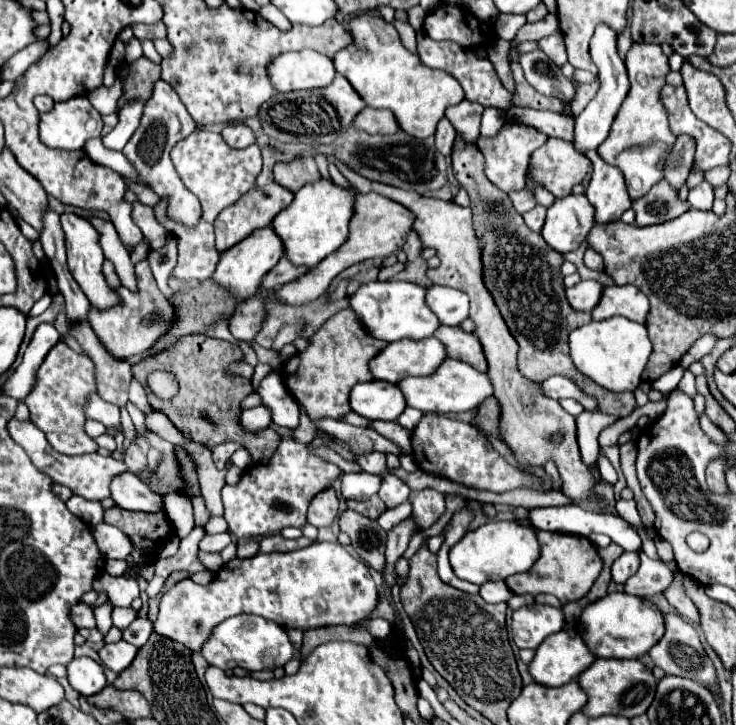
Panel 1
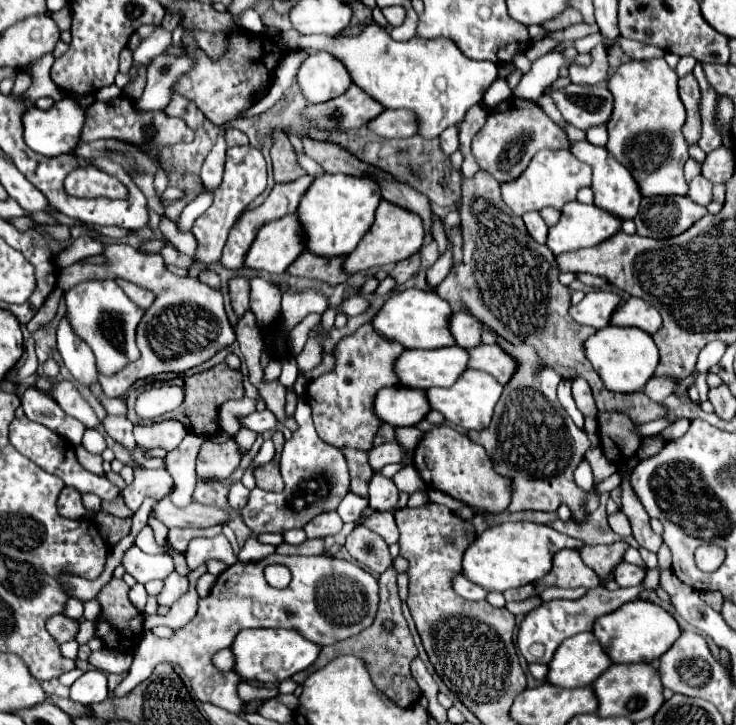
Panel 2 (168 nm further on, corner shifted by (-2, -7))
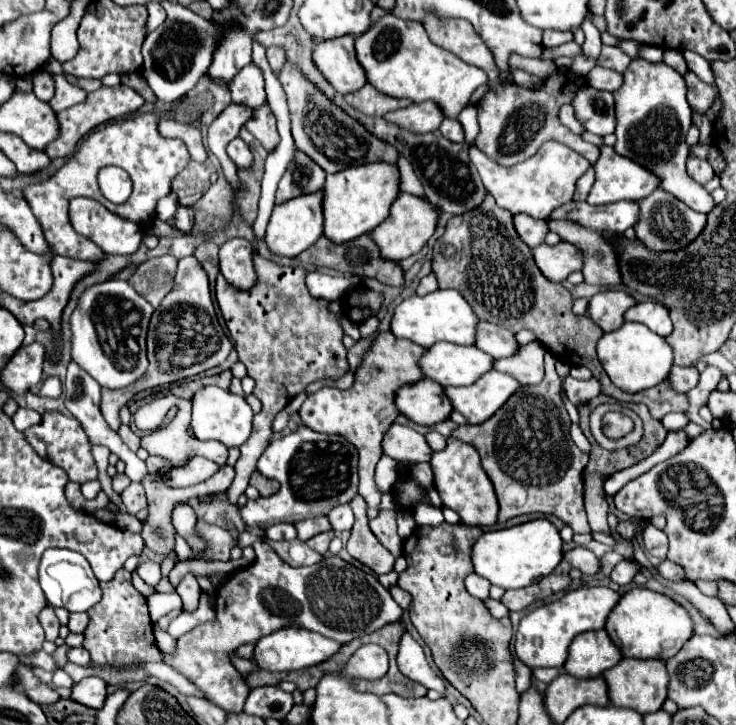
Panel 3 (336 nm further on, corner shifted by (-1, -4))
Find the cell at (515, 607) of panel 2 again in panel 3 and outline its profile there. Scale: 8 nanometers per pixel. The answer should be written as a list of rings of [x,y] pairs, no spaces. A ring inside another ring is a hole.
[[[487,598],[484,600],[484,603],[486,604],[490,614],[492,614],[495,618],[500,619],[509,615],[509,610],[499,600]]]

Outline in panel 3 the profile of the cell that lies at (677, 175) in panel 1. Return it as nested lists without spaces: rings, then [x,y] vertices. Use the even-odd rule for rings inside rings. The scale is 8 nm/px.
[[[688,72],[684,76],[686,86],[688,86],[688,104],[692,108],[692,112],[706,112],[714,100],[714,96],[718,94],[716,86],[704,84],[700,78],[696,78],[692,72]]]

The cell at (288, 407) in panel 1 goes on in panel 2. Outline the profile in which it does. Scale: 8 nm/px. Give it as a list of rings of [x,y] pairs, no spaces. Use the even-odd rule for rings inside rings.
[[[265,409],[265,411],[255,411],[251,415],[239,417],[239,423],[241,423],[241,427],[251,429],[255,433],[265,433],[265,431],[271,431],[275,427],[277,419],[269,409]]]

